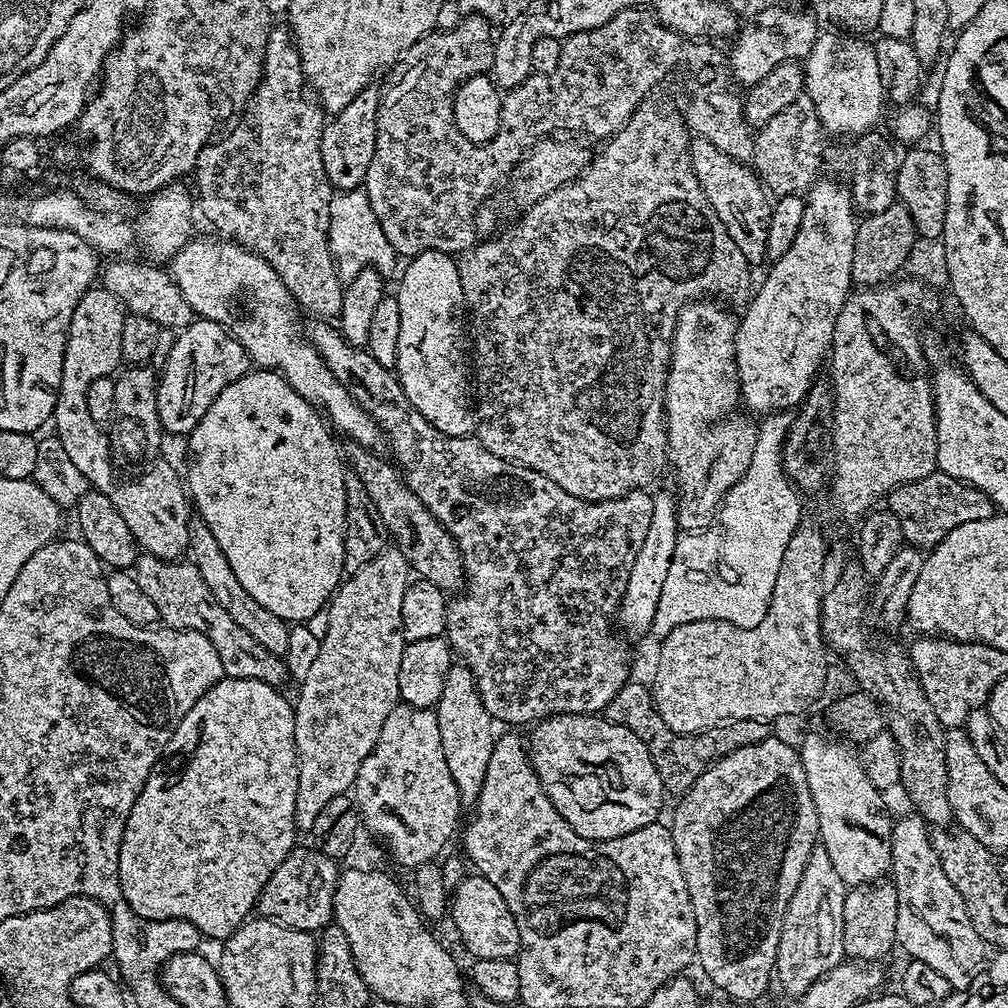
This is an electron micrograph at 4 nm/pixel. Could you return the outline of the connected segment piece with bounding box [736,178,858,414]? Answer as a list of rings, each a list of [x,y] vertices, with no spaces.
[[[817,179],[807,191],[805,197],[804,210],[802,214],[802,223],[798,230],[798,235],[794,238],[794,245],[786,250],[786,254],[782,258],[773,261],[772,267],[764,282],[755,289],[754,295],[749,299],[746,307],[743,309],[744,317],[741,315],[738,320],[738,329],[736,331],[736,369],[740,375],[740,398],[743,407],[749,413],[760,412],[759,414],[771,414],[777,411],[783,411],[797,407],[804,401],[808,391],[812,388],[815,381],[815,374],[823,362],[827,359],[831,351],[834,326],[837,324],[838,314],[841,312],[842,306],[848,299],[852,290],[852,272],[853,272],[853,256],[854,256],[854,238],[856,237],[856,226],[858,216],[855,204],[852,201],[851,189],[832,180]]]

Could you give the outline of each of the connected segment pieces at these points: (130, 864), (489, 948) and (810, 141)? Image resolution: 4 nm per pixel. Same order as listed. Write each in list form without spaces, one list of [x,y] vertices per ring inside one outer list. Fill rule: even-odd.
[[[222,679],[201,700],[194,702],[190,714],[186,714],[186,718],[182,718],[179,726],[172,731],[172,737],[168,745],[164,748],[164,754],[159,765],[152,769],[150,778],[145,782],[144,789],[138,794],[134,806],[126,818],[126,826],[122,834],[122,846],[118,854],[118,878],[122,886],[124,900],[130,906],[130,910],[134,910],[134,914],[138,914],[147,920],[185,920],[186,922],[190,922],[190,926],[194,926],[200,931],[201,937],[208,939],[209,936],[210,939],[217,940],[217,942],[223,942],[229,936],[233,936],[246,923],[249,917],[253,915],[254,909],[260,903],[260,895],[266,886],[266,882],[270,882],[270,874],[274,874],[274,870],[278,870],[278,866],[282,866],[284,859],[292,853],[293,848],[297,847],[298,844],[298,840],[296,840],[298,829],[296,819],[294,818],[294,802],[298,794],[298,762],[296,761],[296,743],[294,742],[294,704],[291,699],[287,700],[280,691],[279,687],[267,684],[266,682],[258,682],[257,680]]]
[[[465,875],[464,879],[455,885],[450,896],[451,920],[472,960],[482,958],[511,960],[520,952],[518,922],[514,922],[514,914],[510,914],[506,898],[502,898],[502,894],[498,894],[498,889],[490,882],[486,882],[486,878],[482,875]]]
[[[807,93],[800,95],[781,113],[774,114],[755,133],[752,141],[752,164],[765,189],[776,198],[793,195],[792,168],[812,168],[819,173],[823,169],[826,139],[827,133]]]

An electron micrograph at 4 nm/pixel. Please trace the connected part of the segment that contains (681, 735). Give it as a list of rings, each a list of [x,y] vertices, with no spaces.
[[[647,683],[624,684],[622,690],[618,690],[614,698],[610,698],[603,715],[611,724],[626,726],[634,730],[638,738],[642,738],[646,750],[650,750],[650,758],[654,758],[654,766],[658,766],[665,793],[672,795],[673,792],[673,797],[676,798],[689,792],[694,782],[698,782],[698,778],[702,778],[702,774],[706,774],[708,768],[722,758],[734,754],[734,750],[742,750],[742,746],[754,746],[754,742],[762,742],[770,736],[770,724],[767,720],[727,720],[724,724],[716,724],[705,732],[695,734],[670,730],[670,726],[662,722],[662,714],[658,714],[652,689]]]

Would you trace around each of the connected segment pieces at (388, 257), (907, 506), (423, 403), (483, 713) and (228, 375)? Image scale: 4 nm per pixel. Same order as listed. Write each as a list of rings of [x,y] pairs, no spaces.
[[[363,187],[333,195],[330,202],[328,249],[332,252],[332,259],[336,261],[341,277],[344,278],[356,277],[369,266],[377,270],[385,270],[384,268],[392,268],[398,262],[398,255],[386,240],[370,208],[370,199],[367,198]]]
[[[939,470],[889,492],[886,508],[894,514],[894,518],[898,518],[898,522],[902,522],[905,541],[911,547],[921,550],[935,548],[938,542],[942,542],[942,538],[946,538],[946,534],[950,534],[950,530],[958,530],[958,526],[963,526],[966,522],[978,522],[978,518],[990,518],[994,515],[991,498]]]
[[[426,252],[411,257],[404,268],[404,277],[400,280],[400,292],[395,293],[398,302],[398,310],[402,314],[402,330],[398,330],[398,358],[396,359],[395,373],[400,378],[402,390],[406,390],[406,398],[438,431],[444,432],[447,436],[466,436],[475,429],[478,421],[474,415],[474,404],[470,399],[470,356],[464,353],[464,332],[466,336],[466,305],[462,294],[462,282],[458,278],[458,266],[456,260],[447,252]]]
[[[453,663],[450,674],[446,674],[446,690],[434,709],[438,718],[438,730],[442,738],[442,754],[446,754],[446,766],[450,766],[450,778],[458,786],[461,805],[475,805],[486,778],[486,766],[490,762],[494,743],[494,721],[476,689],[474,674],[463,663]]]
[[[193,319],[177,335],[174,350],[159,369],[156,382],[156,405],[161,429],[165,433],[187,437],[198,426],[202,414],[210,410],[214,398],[238,378],[249,371],[250,361],[246,350],[232,335],[216,322]]]

